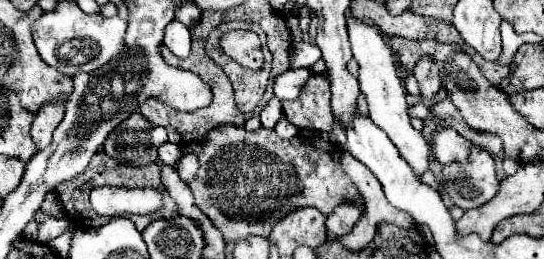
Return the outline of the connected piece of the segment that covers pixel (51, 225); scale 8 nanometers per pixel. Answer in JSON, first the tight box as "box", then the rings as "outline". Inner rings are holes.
{"box":[33,209,71,241],"outline":[[[41,209],[35,213],[33,217],[39,225],[39,235],[41,237],[49,237],[49,239],[43,239],[43,241],[53,241],[57,239],[61,233],[65,233],[71,225],[71,221],[67,217],[51,217],[51,215],[45,215]]]}

